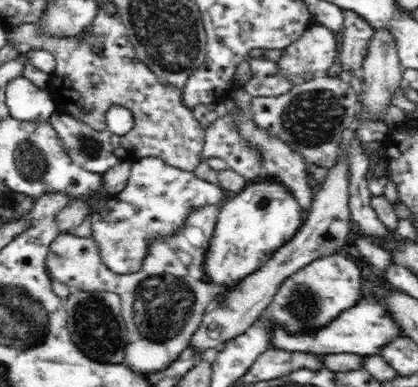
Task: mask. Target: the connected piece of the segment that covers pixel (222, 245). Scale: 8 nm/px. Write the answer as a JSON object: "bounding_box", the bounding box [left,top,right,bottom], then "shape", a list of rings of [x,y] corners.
{"bounding_box":[204,180,303,291],"shape":[[[274,180],[248,184],[238,196],[234,194],[234,198],[221,205],[204,260],[204,271],[210,280],[226,285],[227,291],[232,290],[234,284],[256,272],[298,232],[303,224],[302,212],[290,189]]]}

